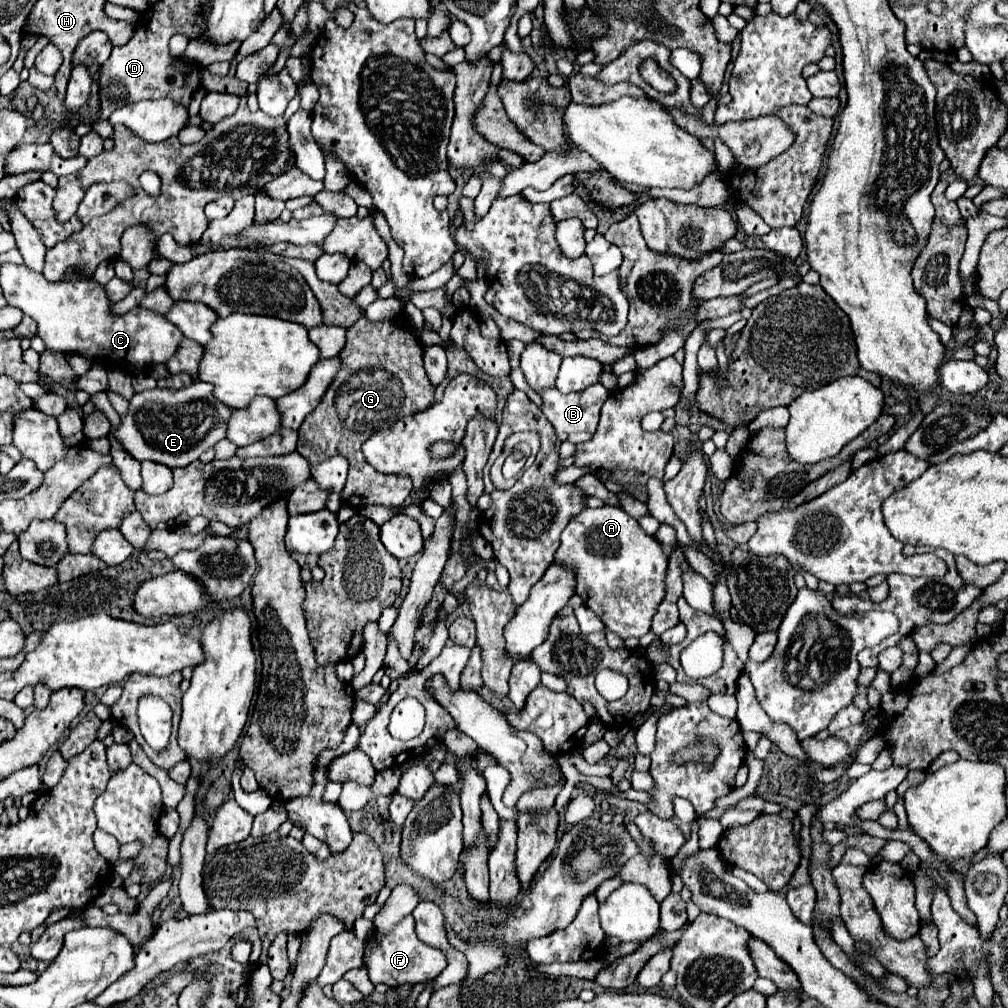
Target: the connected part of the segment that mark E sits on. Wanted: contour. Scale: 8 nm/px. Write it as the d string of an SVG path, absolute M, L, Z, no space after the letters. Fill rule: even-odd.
M199 380L177 392L165 388L145 390L135 394L129 402L129 412L121 418L123 424L115 436L139 462L153 460L169 468L181 468L195 462L199 454L225 438L225 424L229 422L233 410L235 408L221 404L213 396L213 384Z

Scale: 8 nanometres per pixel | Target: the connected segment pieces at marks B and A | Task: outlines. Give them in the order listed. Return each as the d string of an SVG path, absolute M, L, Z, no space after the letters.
M593 384L593 388L585 388L583 392L575 392L575 394L561 394L557 388L549 388L539 392L539 396L543 398L543 414L553 424L561 442L567 440L577 444L593 438L593 432L597 430L599 424L599 412L609 396L609 390L603 384Z
M605 504L601 508L585 508L583 512L573 516L573 520L569 520L567 528L561 534L561 546L557 548L553 562L573 570L577 582L575 594L581 596L583 604L591 608L611 632L619 634L625 640L631 636L641 638L649 632L651 618L657 612L657 606L665 594L663 580L667 560L669 556L663 552L661 544L653 536L641 532L641 526L635 518L631 518L621 506Z

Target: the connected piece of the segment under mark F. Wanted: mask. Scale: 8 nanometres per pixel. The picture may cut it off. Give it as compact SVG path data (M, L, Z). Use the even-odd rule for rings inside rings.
M405 916L393 928L391 934L383 936L381 942L365 954L365 964L373 984L387 984L389 988L399 988L401 984L417 984L433 980L447 966L447 960L441 950L431 948L417 938L413 916Z

